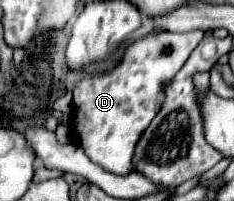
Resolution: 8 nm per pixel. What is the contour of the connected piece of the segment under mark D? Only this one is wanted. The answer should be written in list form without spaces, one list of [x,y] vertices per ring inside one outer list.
[[[194,30],[186,34],[154,32],[126,48],[124,60],[110,72],[94,78],[84,78],[74,86],[74,116],[72,136],[80,140],[88,158],[104,170],[124,174],[134,170],[132,152],[142,130],[148,128],[164,100],[164,84],[174,78],[190,52],[200,44],[204,32]]]

